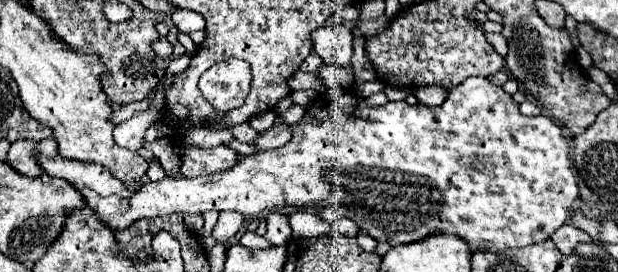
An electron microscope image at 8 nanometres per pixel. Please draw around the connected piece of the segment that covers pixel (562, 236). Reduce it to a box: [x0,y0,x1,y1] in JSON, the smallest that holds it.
[552,225,592,255]

